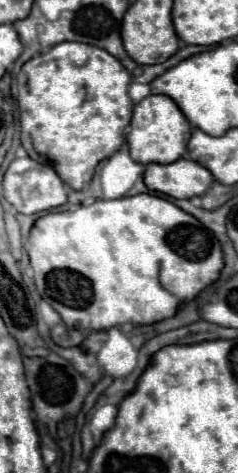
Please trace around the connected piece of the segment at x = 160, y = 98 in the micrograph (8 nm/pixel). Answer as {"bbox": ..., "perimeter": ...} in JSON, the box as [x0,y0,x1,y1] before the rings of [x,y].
{"bbox":[127,95,193,165],"perimeter":[[[147,95],[133,109],[131,133],[127,143],[131,147],[131,157],[143,165],[147,163],[173,163],[185,155],[187,141],[191,137],[193,125],[181,113],[177,103],[167,95]]]}

